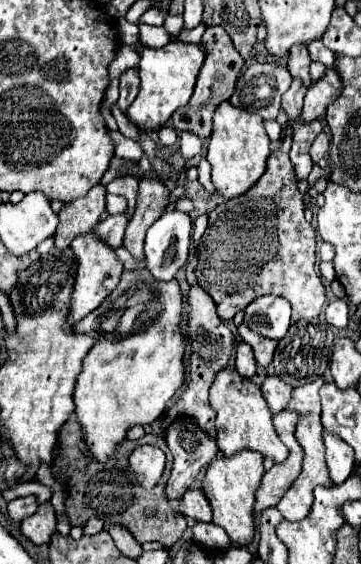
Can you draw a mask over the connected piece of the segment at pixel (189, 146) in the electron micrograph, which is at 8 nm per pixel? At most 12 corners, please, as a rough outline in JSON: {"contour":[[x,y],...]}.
{"contour":[[189,133],[179,135],[179,151],[185,161],[201,151],[201,137]]}

